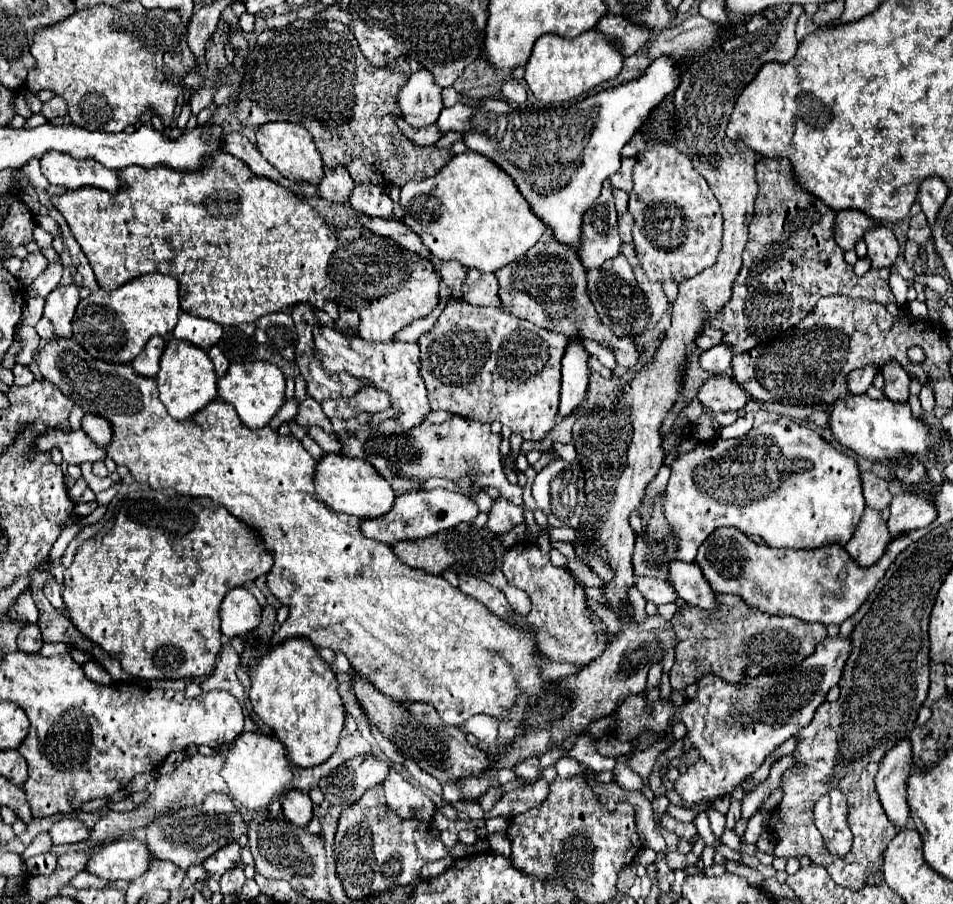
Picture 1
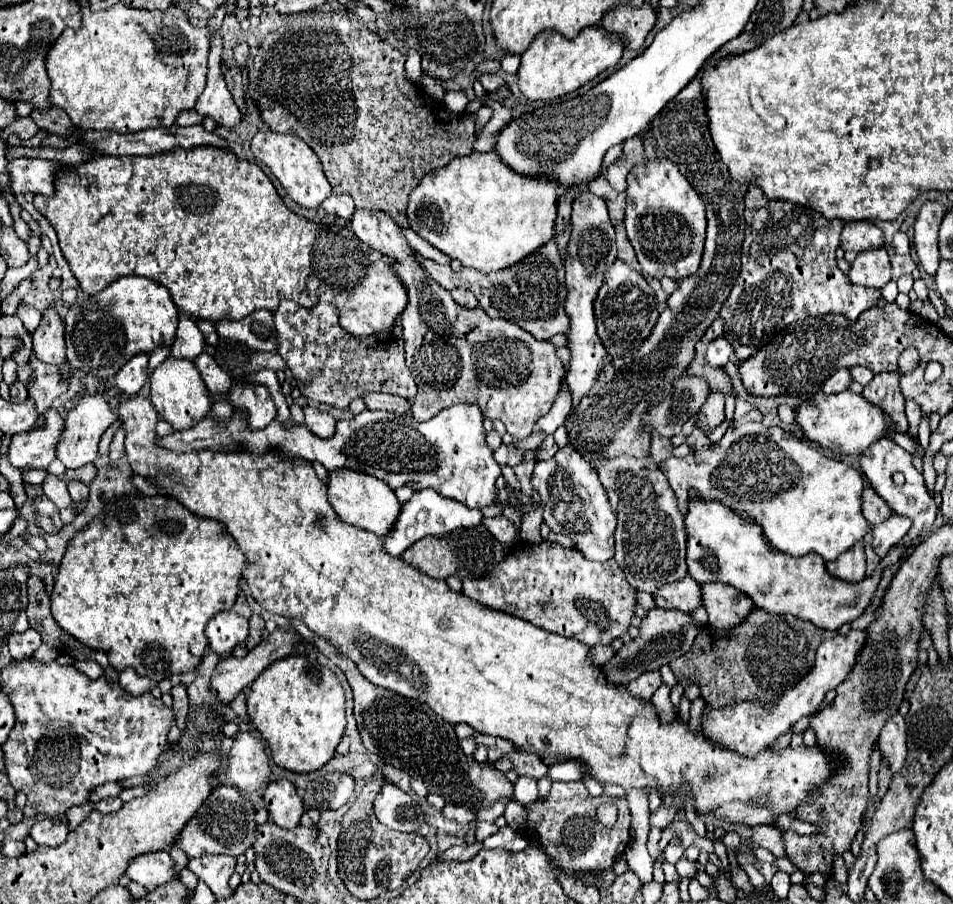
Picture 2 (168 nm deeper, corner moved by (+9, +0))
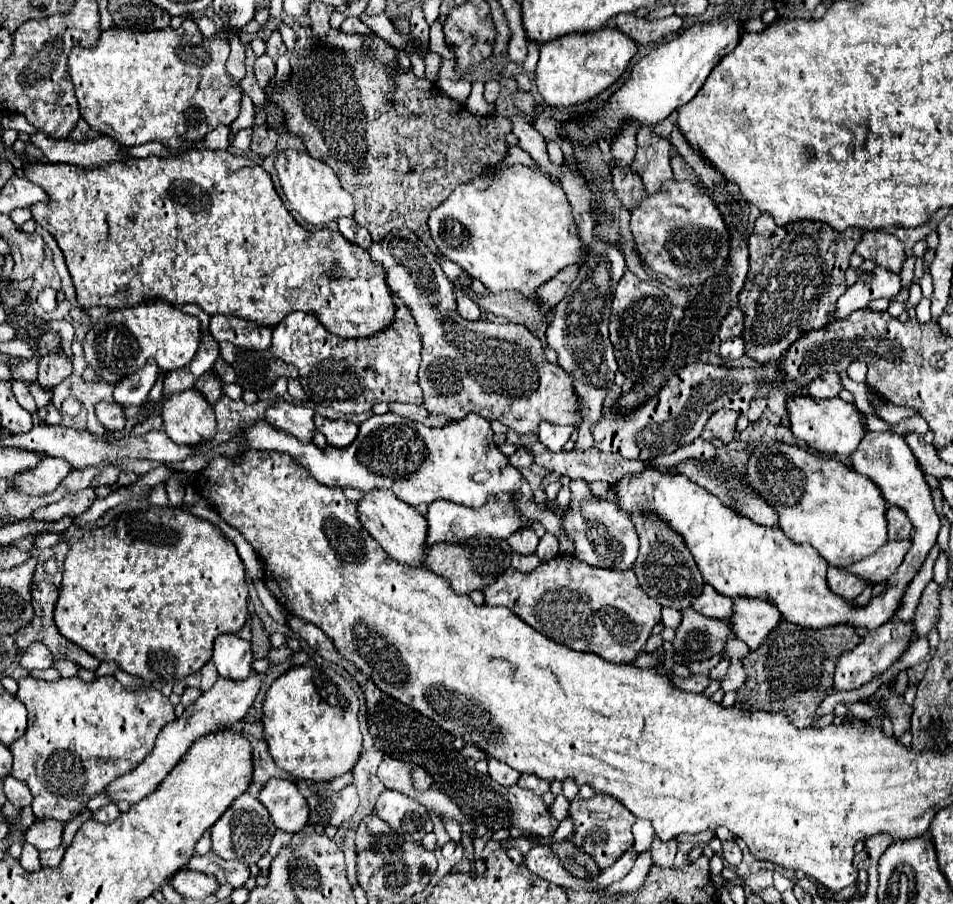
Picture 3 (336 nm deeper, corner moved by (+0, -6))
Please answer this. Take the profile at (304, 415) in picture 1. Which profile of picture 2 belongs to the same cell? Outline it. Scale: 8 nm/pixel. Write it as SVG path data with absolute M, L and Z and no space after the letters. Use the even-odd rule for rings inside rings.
M305 406L303 410L305 410L305 426L313 434L317 434L321 438L331 438L335 434L335 424L337 422L327 412L321 412L321 410L309 408L309 406Z

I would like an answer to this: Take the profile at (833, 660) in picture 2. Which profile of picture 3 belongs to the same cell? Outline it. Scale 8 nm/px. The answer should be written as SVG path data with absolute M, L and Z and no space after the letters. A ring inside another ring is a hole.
M886 622L884 626L870 630L854 650L844 652L838 658L832 692L856 690L862 684L876 678L878 674L884 674L904 654L904 650L910 646L912 640L914 640L914 624L912 622Z

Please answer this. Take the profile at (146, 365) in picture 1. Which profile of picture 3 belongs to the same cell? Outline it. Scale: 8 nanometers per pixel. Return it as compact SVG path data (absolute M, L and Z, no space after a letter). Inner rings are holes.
M148 360L144 368L134 372L134 376L126 376L116 384L114 400L124 408L142 406L158 378L158 372L160 372L158 364L154 364L154 360Z

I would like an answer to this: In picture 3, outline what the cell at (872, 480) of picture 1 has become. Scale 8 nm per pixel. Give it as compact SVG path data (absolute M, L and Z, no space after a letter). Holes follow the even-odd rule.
M896 506L888 508L886 520L888 520L888 538L890 540L902 540L902 538L912 536L912 524L910 524L906 512L902 512L900 508L896 508Z

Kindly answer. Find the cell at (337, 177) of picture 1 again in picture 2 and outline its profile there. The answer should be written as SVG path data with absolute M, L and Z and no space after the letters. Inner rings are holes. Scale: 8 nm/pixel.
M331 196L327 198L321 208L327 212L327 214L333 214L333 216L341 216L349 222L349 218L353 216L355 212L355 204L353 204L353 198L349 196Z

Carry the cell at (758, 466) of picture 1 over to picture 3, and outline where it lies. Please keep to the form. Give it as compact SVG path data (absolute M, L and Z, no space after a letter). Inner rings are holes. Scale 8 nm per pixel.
M758 440L754 448L750 448L748 464L742 470L742 480L748 488L752 488L764 502L768 502L780 516L778 524L784 534L794 544L810 544L828 564L836 568L848 568L858 560L874 554L886 540L886 508L888 504L882 500L880 490L872 484L870 478L846 468L836 458L820 458L798 446L790 446L784 442L762 442Z

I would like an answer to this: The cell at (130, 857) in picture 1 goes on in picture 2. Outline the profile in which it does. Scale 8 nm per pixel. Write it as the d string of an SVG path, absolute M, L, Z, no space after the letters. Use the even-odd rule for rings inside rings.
M167 850L149 852L139 858L133 858L127 868L127 874L133 882L137 882L141 886L149 886L149 884L163 886L165 882L179 878L179 872L175 872L173 864L175 862L171 860Z

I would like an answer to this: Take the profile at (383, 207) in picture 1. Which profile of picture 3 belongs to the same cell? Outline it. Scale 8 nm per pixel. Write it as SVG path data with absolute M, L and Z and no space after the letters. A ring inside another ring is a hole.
M410 230L390 232L384 240L372 242L368 254L374 262L386 268L386 282L390 290L398 294L410 308L416 326L422 336L422 362L418 380L424 390L424 406L430 414L442 414L448 420L462 420L466 414L476 412L488 422L502 422L516 434L538 432L542 422L572 424L578 426L578 398L574 396L572 376L558 364L550 364L542 350L540 340L526 332L520 324L498 324L490 320L464 320L456 312L456 296L452 282L444 276L442 268L434 260L434 254L422 244L422 240Z

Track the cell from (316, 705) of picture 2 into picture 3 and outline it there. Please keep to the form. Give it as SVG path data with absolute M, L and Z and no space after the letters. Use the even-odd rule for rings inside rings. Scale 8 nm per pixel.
M294 666L272 682L262 704L264 740L278 768L284 772L312 782L334 780L354 768L362 750L362 734L358 730L360 702L352 686L334 670L320 666Z

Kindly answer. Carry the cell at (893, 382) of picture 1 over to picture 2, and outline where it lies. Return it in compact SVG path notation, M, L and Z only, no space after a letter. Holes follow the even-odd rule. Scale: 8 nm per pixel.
M883 372L875 374L873 380L863 388L863 398L871 404L879 406L889 414L893 426L897 426L897 432L907 432L907 416L903 406L903 396L899 390L899 374L897 372Z

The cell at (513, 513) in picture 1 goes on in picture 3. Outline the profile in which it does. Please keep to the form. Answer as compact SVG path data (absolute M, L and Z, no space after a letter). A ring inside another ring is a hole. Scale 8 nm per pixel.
M522 528L522 530L514 532L506 542L518 554L532 554L538 546L538 536L530 528Z

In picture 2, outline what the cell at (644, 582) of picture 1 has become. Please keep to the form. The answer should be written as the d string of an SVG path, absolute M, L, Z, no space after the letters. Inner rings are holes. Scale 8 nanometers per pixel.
M683 578L673 584L665 584L655 594L655 604L659 608L675 608L683 612L693 612L701 604L701 586L691 578Z

